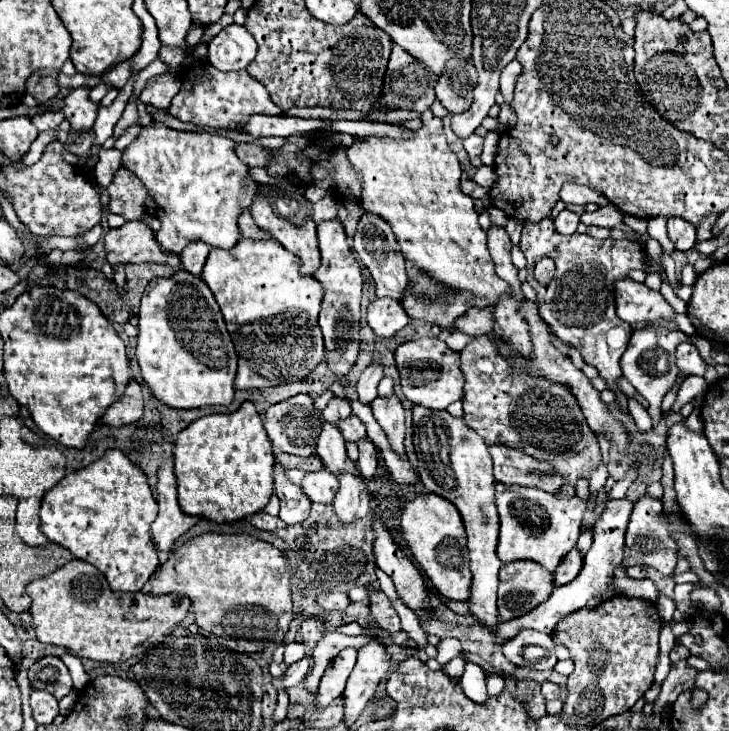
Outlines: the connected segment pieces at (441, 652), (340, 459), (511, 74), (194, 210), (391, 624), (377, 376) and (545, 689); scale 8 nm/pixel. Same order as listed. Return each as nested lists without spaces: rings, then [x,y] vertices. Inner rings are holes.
[[[441,638],[437,644],[437,661],[443,666],[445,662],[449,662],[459,652],[461,652],[461,644],[457,638]]]
[[[327,422],[323,424],[323,430],[321,430],[319,440],[317,440],[317,456],[321,458],[323,466],[335,476],[339,476],[339,474],[359,476],[357,466],[347,456],[345,440],[343,440],[341,432]]]
[[[517,60],[509,62],[501,72],[501,96],[505,98],[507,106],[511,106],[513,102],[513,90],[515,90],[515,82],[519,74],[521,74],[521,64]]]
[[[153,122],[141,130],[139,138],[131,142],[129,148],[125,148],[121,164],[145,184],[151,196],[145,200],[145,208],[149,214],[161,220],[161,230],[155,236],[165,252],[181,254],[183,248],[193,240],[203,240],[213,248],[233,248],[237,244],[237,216],[241,210],[251,206],[257,182],[247,174],[249,166],[237,158],[235,142],[231,138],[211,132],[179,132],[161,122]]]
[[[373,592],[371,594],[371,614],[381,628],[385,628],[389,632],[399,632],[401,630],[399,616],[393,610],[393,606],[389,604],[389,600],[383,592]]]
[[[371,364],[363,370],[363,374],[355,386],[355,390],[359,394],[359,402],[369,404],[377,398],[377,384],[381,378],[383,378],[383,368],[379,364]]]
[[[543,682],[541,684],[541,692],[543,692],[543,696],[547,698],[547,700],[557,700],[557,698],[561,698],[561,686],[559,684],[555,684],[555,682]]]

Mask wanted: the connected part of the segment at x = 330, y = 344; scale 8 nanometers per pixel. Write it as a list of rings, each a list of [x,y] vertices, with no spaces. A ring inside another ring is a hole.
[[[329,220],[317,226],[319,234],[319,252],[321,252],[321,266],[313,274],[325,288],[325,298],[319,312],[319,326],[325,338],[325,356],[327,364],[335,374],[345,376],[359,358],[359,320],[361,320],[361,268],[347,244],[345,230],[339,220]]]

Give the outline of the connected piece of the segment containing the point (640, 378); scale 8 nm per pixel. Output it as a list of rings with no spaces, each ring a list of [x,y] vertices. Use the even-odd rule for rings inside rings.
[[[663,326],[637,328],[631,334],[631,340],[629,340],[625,354],[621,356],[621,372],[635,386],[635,390],[649,402],[649,414],[653,418],[653,424],[659,422],[661,400],[663,400],[663,396],[667,394],[667,390],[671,388],[671,384],[675,382],[675,376],[677,376],[675,348],[684,341],[693,344],[693,338],[689,338],[687,334],[679,332],[679,330],[669,330],[669,328],[663,328]]]

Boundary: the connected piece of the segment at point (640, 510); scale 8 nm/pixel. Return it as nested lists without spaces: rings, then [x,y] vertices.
[[[647,494],[641,496],[641,500],[635,504],[633,514],[629,518],[629,526],[627,526],[627,534],[625,534],[625,546],[631,552],[631,560],[635,564],[643,564],[643,566],[651,566],[655,570],[659,570],[665,576],[673,574],[673,568],[677,564],[677,544],[673,542],[673,538],[669,536],[667,528],[663,528],[663,524],[659,522],[659,512],[663,510],[661,500],[649,498]]]

